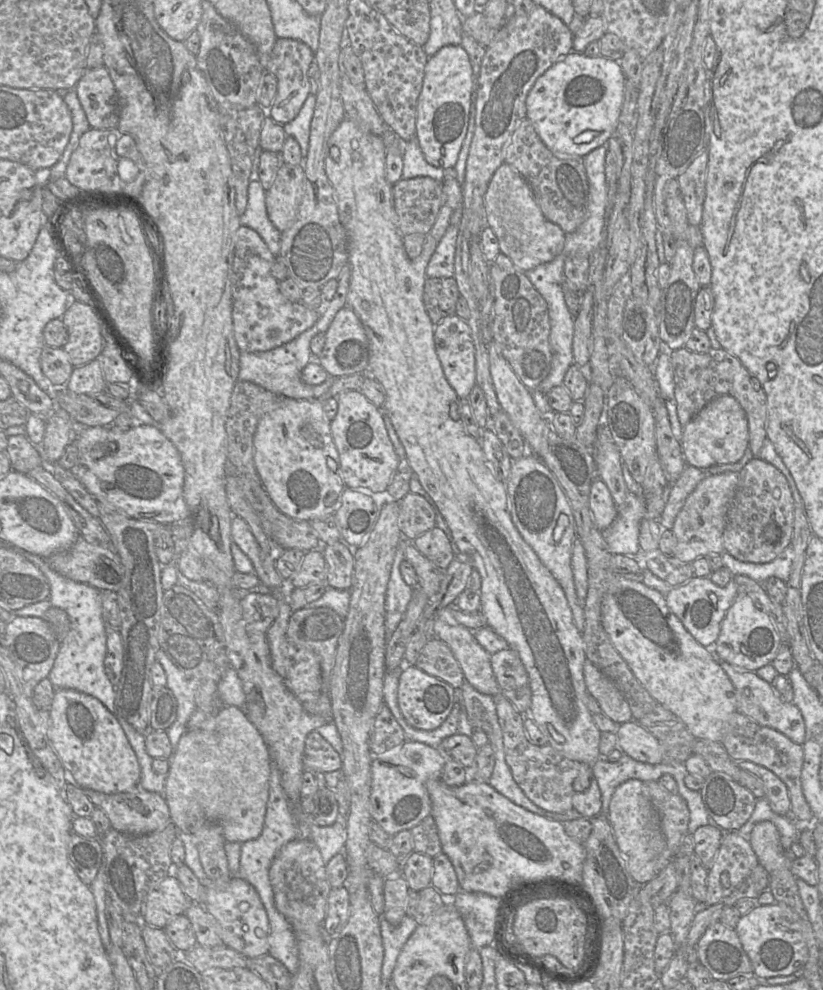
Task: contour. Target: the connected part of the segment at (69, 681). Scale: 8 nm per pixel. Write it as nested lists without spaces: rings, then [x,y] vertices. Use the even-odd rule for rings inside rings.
[[[30,553],[25,555],[46,577],[50,587],[48,600],[51,606],[64,610],[70,621],[69,632],[60,642],[57,656],[48,674],[49,680],[55,689],[75,690],[98,699],[109,712],[115,714],[115,686],[110,683],[104,667],[106,630],[100,590],[62,576],[49,566],[45,558]]]

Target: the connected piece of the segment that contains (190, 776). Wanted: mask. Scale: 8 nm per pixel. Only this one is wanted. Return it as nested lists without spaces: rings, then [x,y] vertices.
[[[223,706],[215,716],[213,731],[186,730],[169,759],[164,798],[170,811],[171,823],[192,834],[203,823],[214,821],[223,829],[227,842],[244,843],[258,838],[263,830],[268,795],[271,758],[256,727],[245,713],[234,706]]]

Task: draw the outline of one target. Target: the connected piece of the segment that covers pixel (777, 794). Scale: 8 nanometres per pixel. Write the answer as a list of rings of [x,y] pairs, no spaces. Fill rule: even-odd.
[[[750,761],[736,762],[741,770],[759,777],[764,786],[765,798],[773,812],[778,815],[789,815],[790,799],[786,785],[772,771]]]

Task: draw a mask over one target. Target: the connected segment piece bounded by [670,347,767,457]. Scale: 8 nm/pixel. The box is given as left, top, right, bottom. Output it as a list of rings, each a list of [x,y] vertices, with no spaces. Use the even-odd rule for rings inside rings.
[[[685,347],[670,352],[674,377],[674,397],[678,419],[685,426],[702,408],[714,398],[733,396],[744,409],[749,427],[749,447],[757,457],[763,441],[767,437],[767,397],[760,383],[744,367],[741,361],[724,349],[709,349],[697,353]]]

